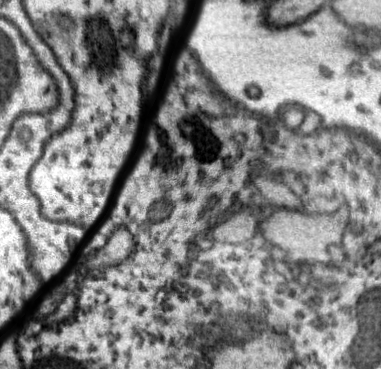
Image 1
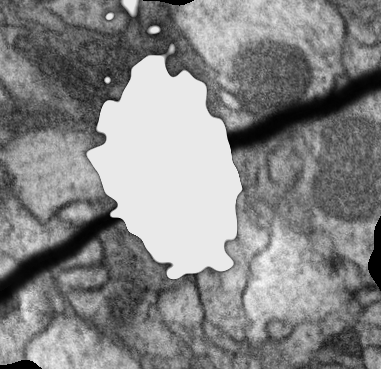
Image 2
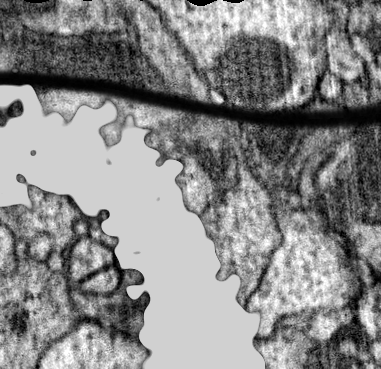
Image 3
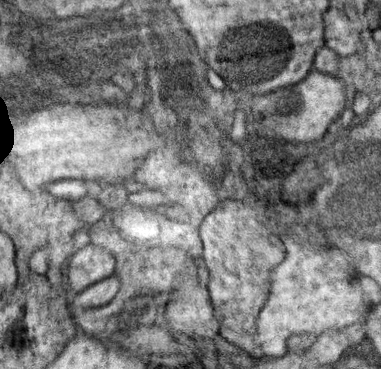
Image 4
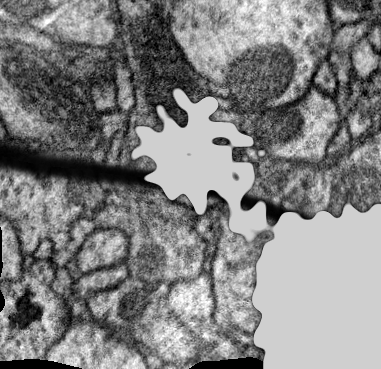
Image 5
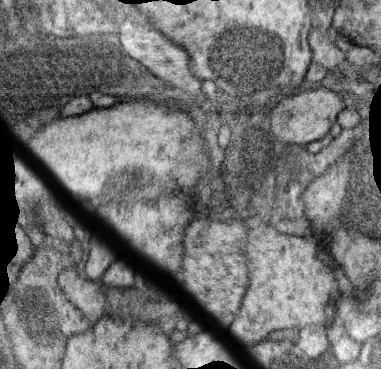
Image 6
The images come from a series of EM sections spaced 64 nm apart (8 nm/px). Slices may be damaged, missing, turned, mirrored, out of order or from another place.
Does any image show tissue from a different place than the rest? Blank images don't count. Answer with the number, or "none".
1

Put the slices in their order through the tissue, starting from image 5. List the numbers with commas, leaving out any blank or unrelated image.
5, 2, 4, 3, 6

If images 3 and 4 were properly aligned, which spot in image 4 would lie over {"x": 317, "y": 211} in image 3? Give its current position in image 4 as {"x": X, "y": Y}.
{"x": 320, "y": 228}

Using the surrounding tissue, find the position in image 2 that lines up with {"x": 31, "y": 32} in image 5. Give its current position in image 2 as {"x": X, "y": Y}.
{"x": 44, "y": 13}

